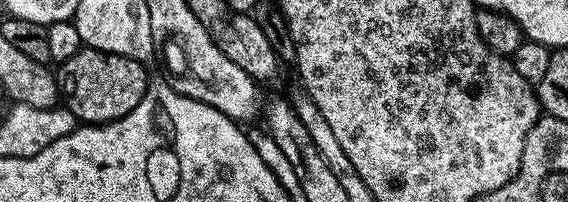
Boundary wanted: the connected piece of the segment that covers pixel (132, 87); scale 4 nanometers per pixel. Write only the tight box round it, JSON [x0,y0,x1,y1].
[58,47,150,124]

